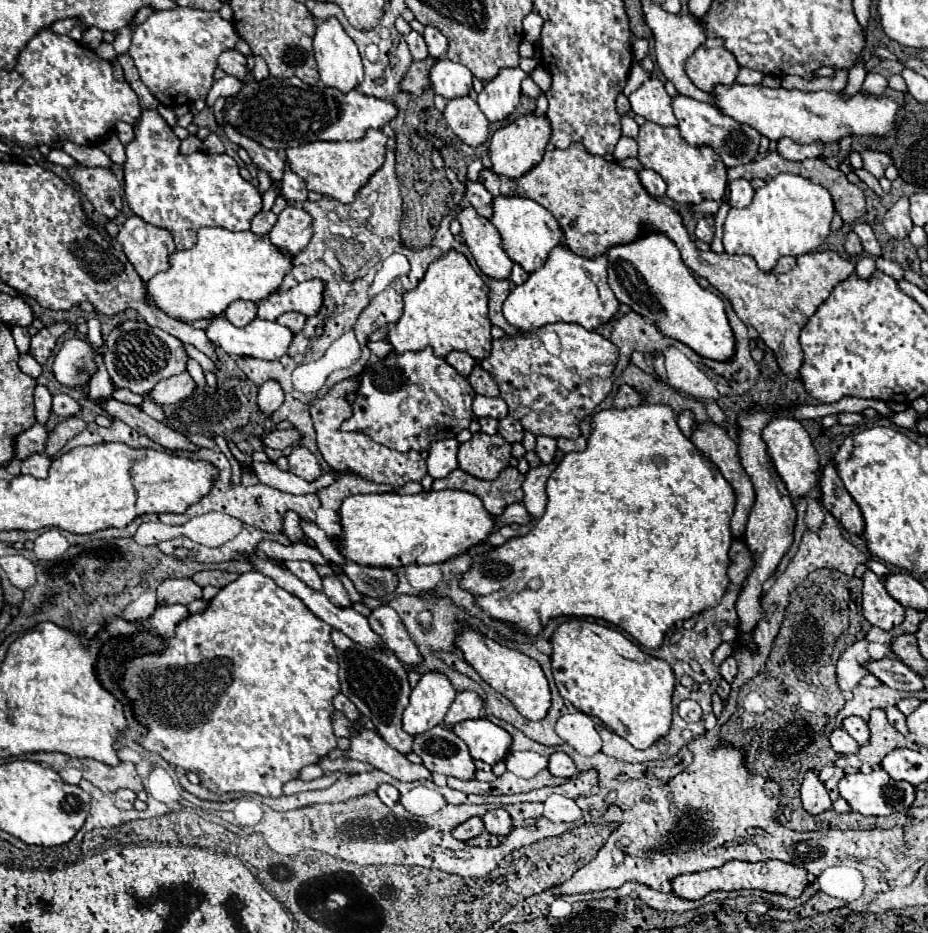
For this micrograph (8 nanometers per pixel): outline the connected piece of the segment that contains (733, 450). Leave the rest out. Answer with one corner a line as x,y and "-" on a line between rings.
702,424
694,430
694,436
692,436
692,444
702,452
702,456
706,456
712,464
718,466
718,470
722,472
722,476
728,480
728,484
734,488
734,494
736,494
736,510
734,510
734,516
730,520
730,530
732,530
732,538
734,540
742,540
744,536
744,530
746,530
746,520
748,520
748,512
754,504
754,488
752,488
752,482
748,478
748,474
744,472
742,464
740,464
740,458
738,458
738,446
736,442
716,424

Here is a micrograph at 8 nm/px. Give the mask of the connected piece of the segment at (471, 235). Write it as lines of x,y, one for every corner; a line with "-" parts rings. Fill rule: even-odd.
466,206
458,214
458,222
462,224
464,242
470,248
478,268
496,280
510,278
514,262
506,254
500,232
492,226
492,222
480,216
472,206

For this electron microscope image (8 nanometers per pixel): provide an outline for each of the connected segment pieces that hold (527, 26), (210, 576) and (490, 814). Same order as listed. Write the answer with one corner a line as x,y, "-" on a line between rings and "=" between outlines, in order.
530,12
524,20
522,20
522,26
524,26
524,38
528,42
536,42
540,38
540,32
542,32
542,18
538,12
=
204,570
204,572
198,572
192,576
192,580
198,584
198,586
216,586
216,588
222,588
230,582
234,582
238,578
238,574
230,574
230,572
220,572
220,570
=
504,808
488,810
482,820
486,824
486,830
494,836
508,836
512,830
512,818

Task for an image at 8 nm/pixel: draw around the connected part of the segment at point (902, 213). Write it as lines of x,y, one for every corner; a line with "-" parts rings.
902,196
886,212
886,216
884,216
884,228
896,240
902,240
902,238
908,236
908,232
912,230
912,220
910,220
910,204
908,204
906,196

